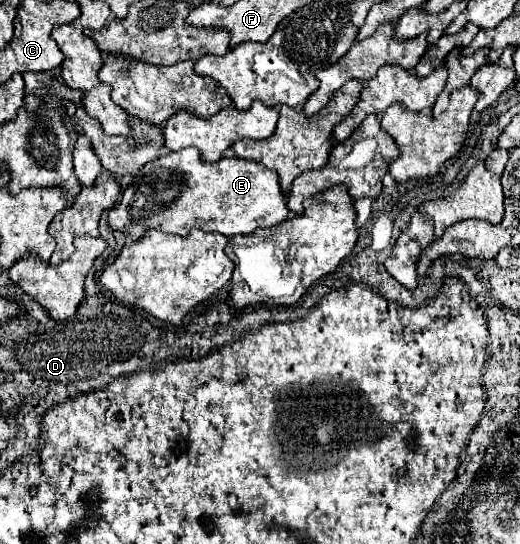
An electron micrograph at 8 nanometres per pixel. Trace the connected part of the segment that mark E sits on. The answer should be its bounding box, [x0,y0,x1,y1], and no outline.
[107,147,289,241]

